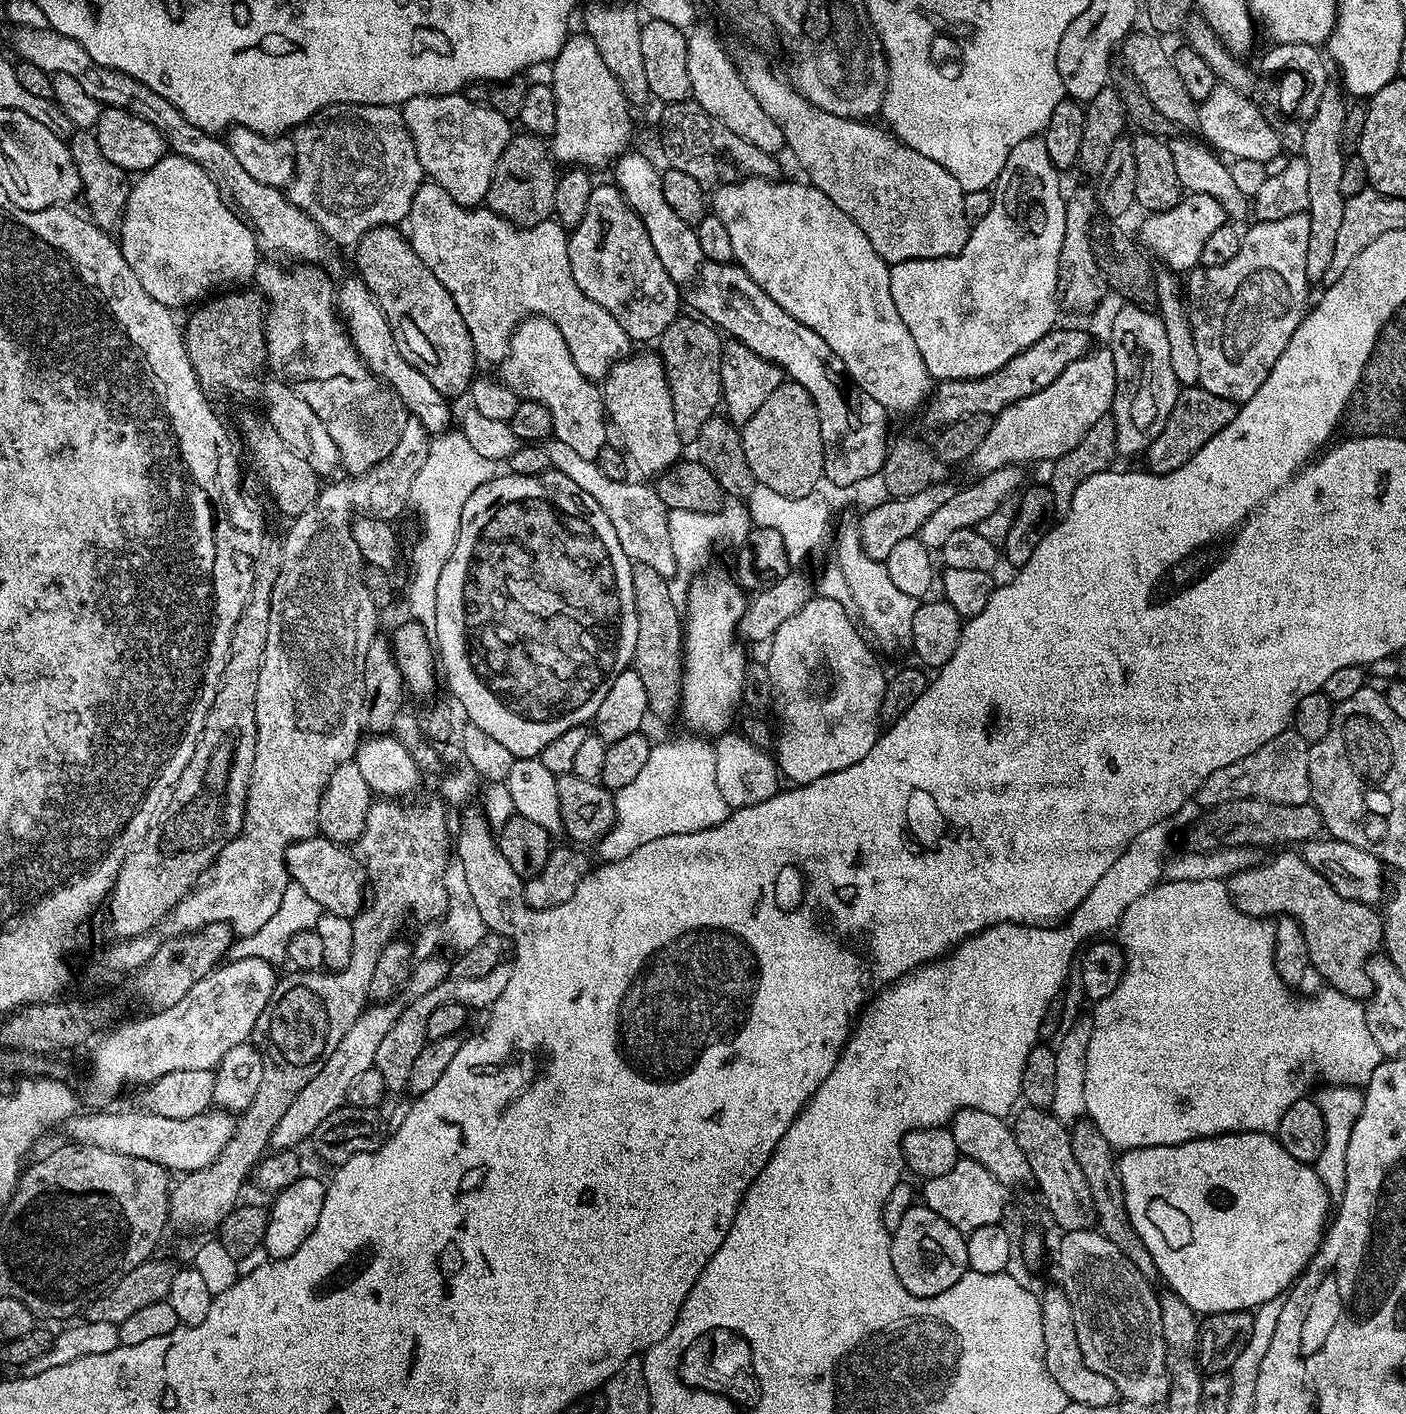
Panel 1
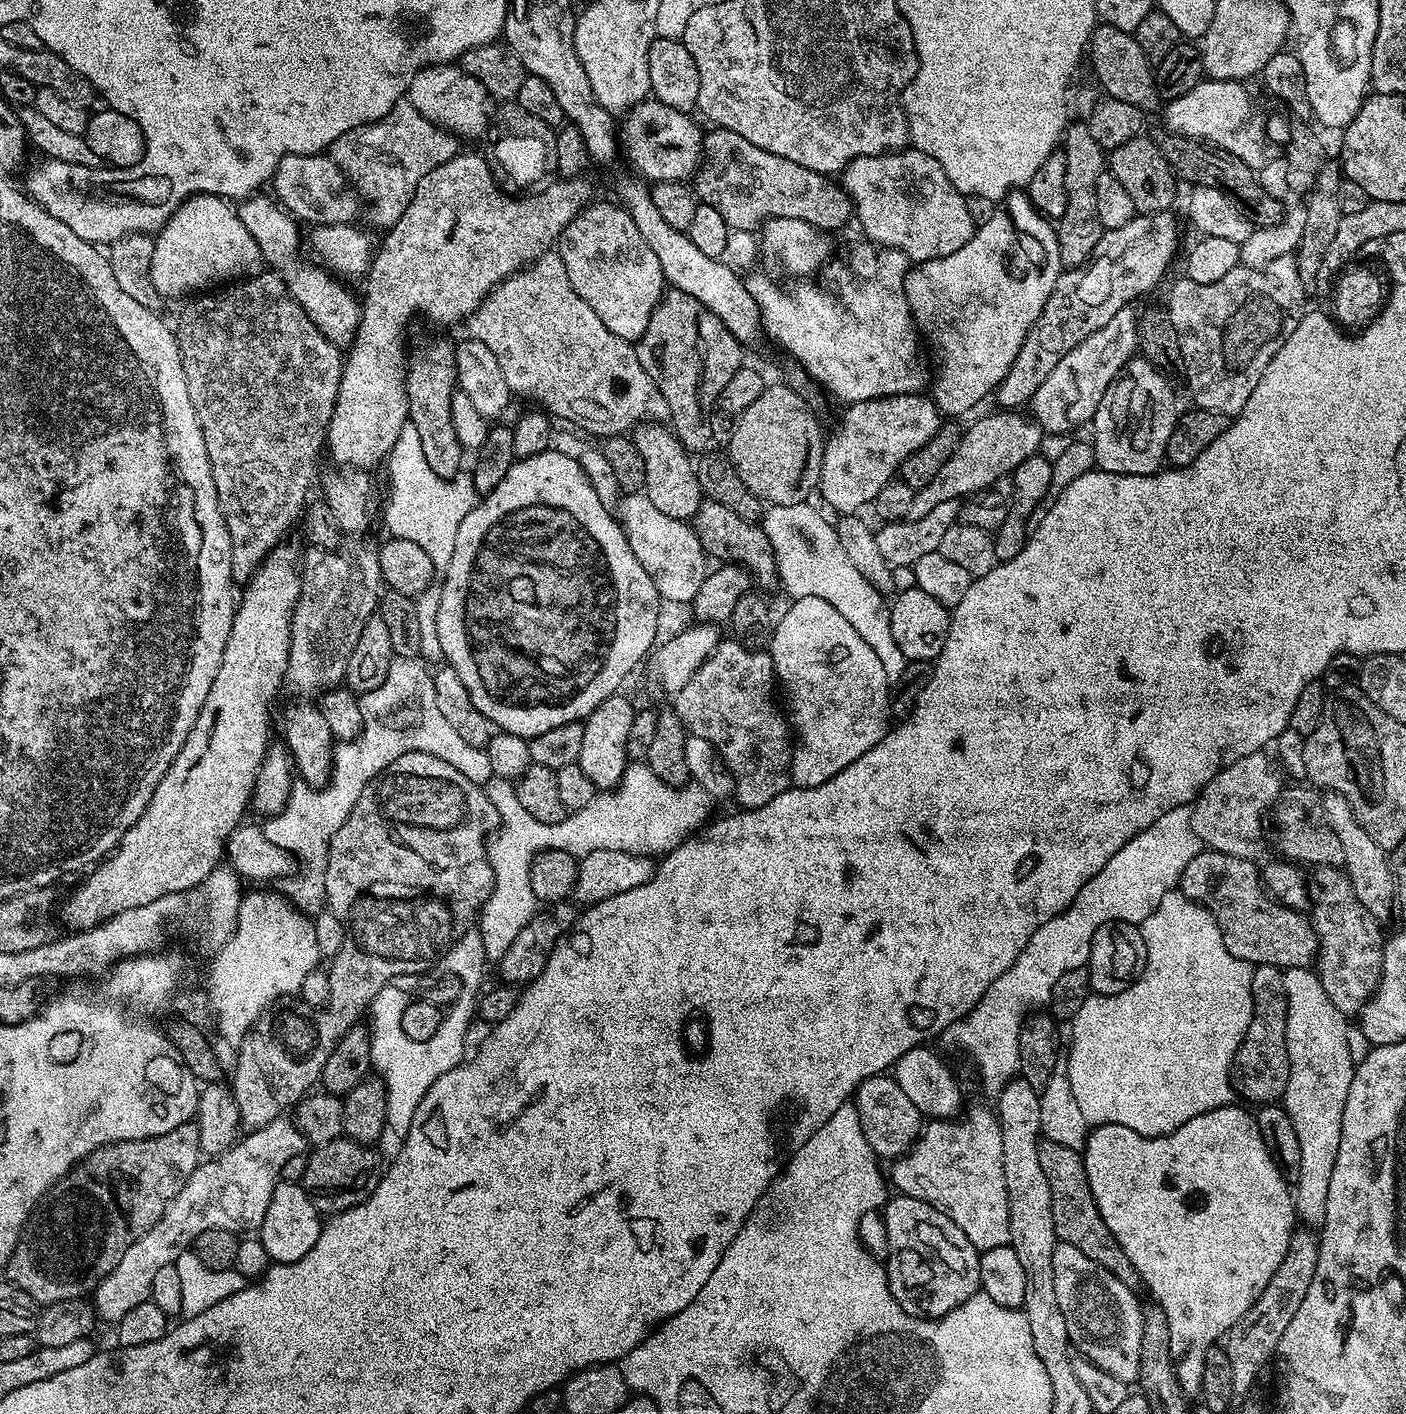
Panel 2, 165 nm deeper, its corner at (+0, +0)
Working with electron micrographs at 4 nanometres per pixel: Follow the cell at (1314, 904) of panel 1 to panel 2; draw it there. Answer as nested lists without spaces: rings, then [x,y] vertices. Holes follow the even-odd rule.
[[[1202,850],[1194,858],[1190,858],[1186,870],[1182,870],[1182,878],[1178,885],[1178,891],[1183,896],[1203,906],[1218,922],[1218,930],[1222,934],[1222,942],[1234,958],[1244,960],[1247,964],[1273,964],[1276,968],[1304,967],[1312,968],[1318,956],[1316,942],[1316,930],[1312,926],[1311,919],[1303,911],[1288,908],[1284,904],[1278,904],[1267,892],[1264,891],[1264,881],[1259,867],[1255,868],[1252,860],[1243,860],[1237,856],[1227,856],[1221,852]]]

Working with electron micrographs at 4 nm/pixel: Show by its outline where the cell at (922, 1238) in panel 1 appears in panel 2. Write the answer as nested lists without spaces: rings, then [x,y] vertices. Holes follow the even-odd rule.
[[[893,1195],[883,1205],[888,1254],[886,1271],[890,1294],[917,1318],[939,1318],[950,1314],[980,1288],[980,1252],[970,1238],[934,1206],[918,1198]]]

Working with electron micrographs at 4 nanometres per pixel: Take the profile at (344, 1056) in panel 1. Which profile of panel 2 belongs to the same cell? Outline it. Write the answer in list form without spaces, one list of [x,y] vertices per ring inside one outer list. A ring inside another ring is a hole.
[[[281,1118],[258,1130],[241,1135],[221,1156],[214,1156],[197,1164],[194,1174],[186,1178],[186,1186],[182,1186],[182,1190],[178,1190],[170,1206],[166,1206],[162,1218],[158,1218],[158,1222],[154,1222],[154,1226],[150,1226],[150,1230],[146,1230],[142,1238],[134,1241],[130,1250],[122,1254],[118,1266],[114,1266],[114,1270],[110,1270],[110,1274],[106,1274],[106,1278],[100,1280],[100,1285],[94,1293],[97,1317],[103,1323],[105,1320],[106,1323],[112,1324],[111,1326],[119,1325],[120,1320],[126,1318],[130,1310],[134,1310],[134,1306],[150,1299],[152,1283],[158,1270],[162,1270],[162,1266],[175,1264],[176,1259],[183,1252],[189,1251],[195,1245],[198,1234],[206,1234],[206,1230],[226,1230],[237,1234],[255,1233],[260,1227],[262,1218],[266,1218],[266,1206],[270,1206],[270,1194],[274,1194],[277,1184],[281,1183],[282,1166],[286,1166],[290,1158],[301,1155],[305,1148],[306,1141],[300,1129],[291,1119]]]

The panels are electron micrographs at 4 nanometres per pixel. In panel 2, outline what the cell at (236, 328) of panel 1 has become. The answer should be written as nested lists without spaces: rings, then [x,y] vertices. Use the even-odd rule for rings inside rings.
[[[272,270],[188,301],[180,312],[180,321],[174,324],[174,331],[186,374],[186,390],[190,390],[190,402],[206,438],[218,502],[226,530],[230,530],[232,579],[244,586],[259,570],[261,562],[280,547],[287,537],[284,535],[305,511],[304,499],[316,476],[316,451],[325,447],[328,423],[334,414],[342,352],[324,337],[306,310],[290,295],[283,275]]]

